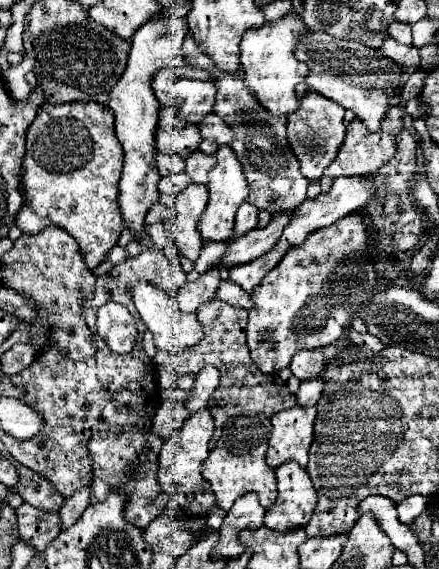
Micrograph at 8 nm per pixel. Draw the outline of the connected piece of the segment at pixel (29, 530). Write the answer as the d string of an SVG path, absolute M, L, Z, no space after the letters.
M25 502L17 508L17 524L19 538L33 546L37 552L43 552L43 548L61 532L57 514L39 512L39 508L31 508Z

